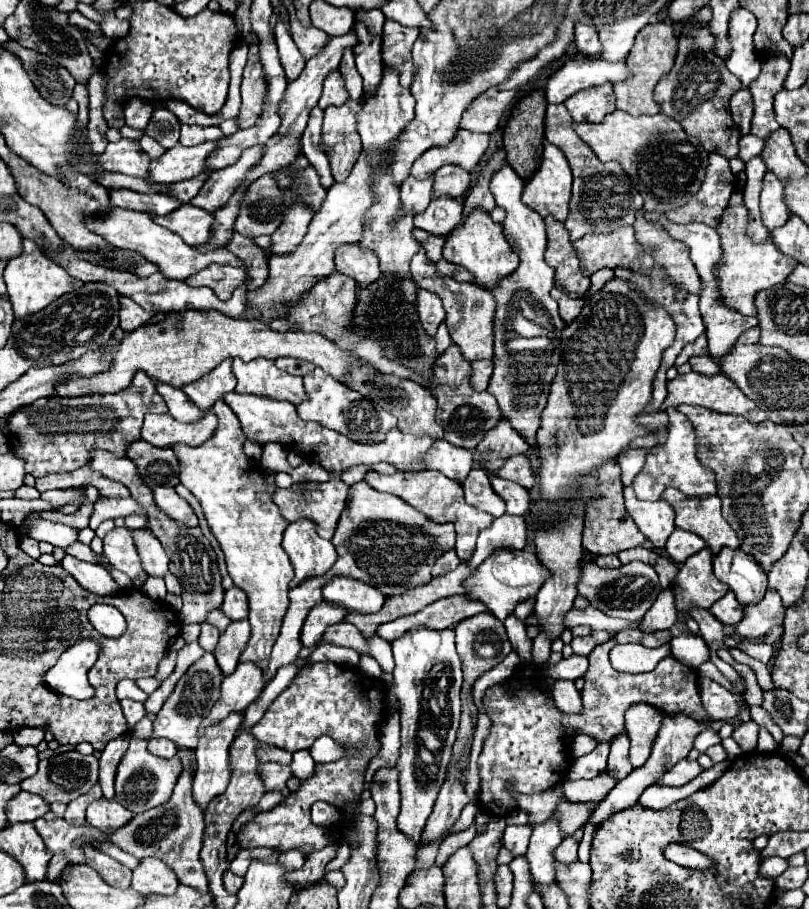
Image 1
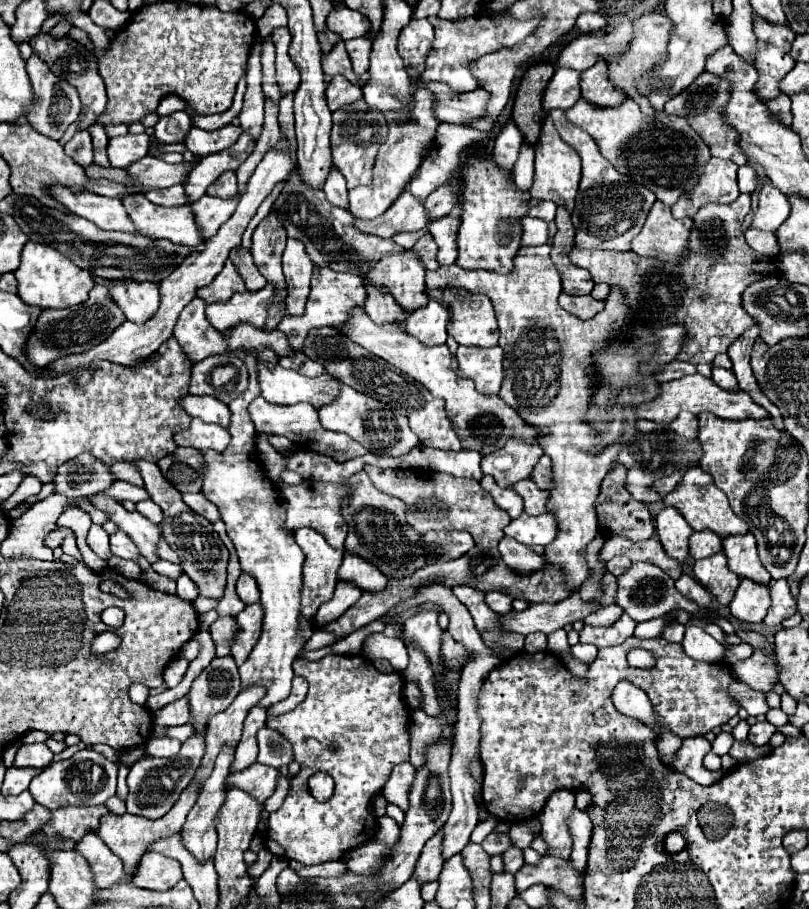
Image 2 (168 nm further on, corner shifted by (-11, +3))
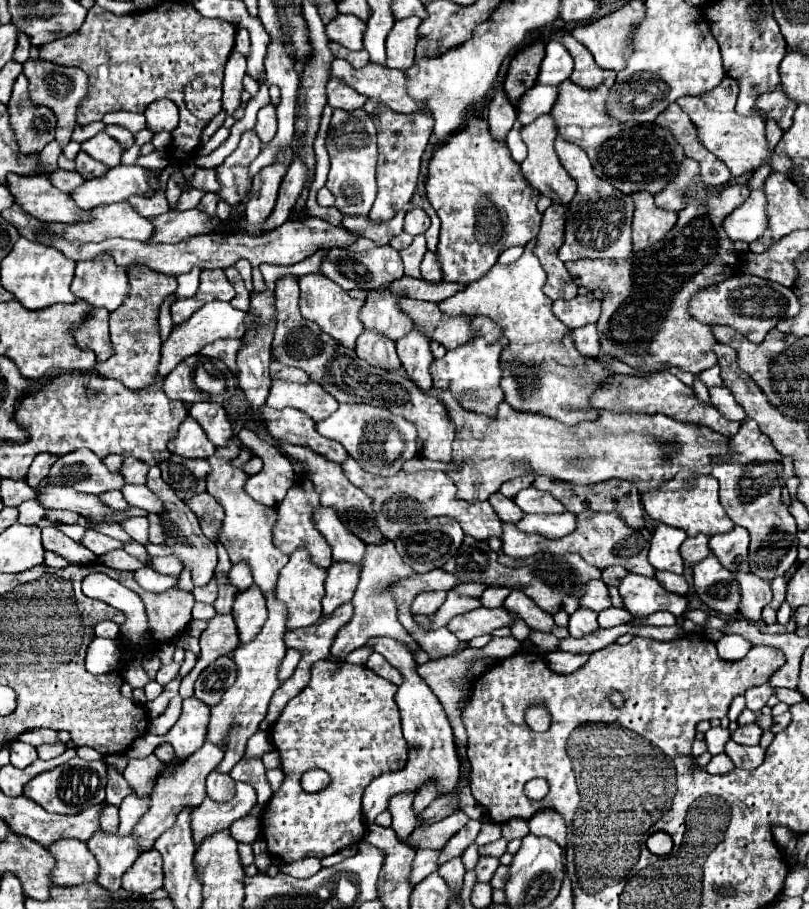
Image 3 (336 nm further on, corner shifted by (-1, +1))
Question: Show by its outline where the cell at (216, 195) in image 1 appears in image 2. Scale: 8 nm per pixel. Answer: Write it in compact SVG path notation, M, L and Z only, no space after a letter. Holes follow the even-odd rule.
M203 195L199 201L191 205L191 211L195 213L195 221L199 221L199 229L203 229L203 239L213 237L219 231L219 227L233 215L237 203L239 203L239 195L233 199Z

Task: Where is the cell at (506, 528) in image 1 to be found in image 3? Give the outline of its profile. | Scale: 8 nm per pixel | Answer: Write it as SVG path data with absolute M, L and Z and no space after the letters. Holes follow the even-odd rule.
M565 511L559 515L525 515L515 527L523 533L537 533L547 539L559 539L575 529L575 515Z

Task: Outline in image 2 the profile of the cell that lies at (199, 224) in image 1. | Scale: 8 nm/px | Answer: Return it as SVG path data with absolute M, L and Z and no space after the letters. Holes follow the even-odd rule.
M137 193L125 197L123 207L127 209L127 215L131 217L137 233L145 237L163 237L177 245L189 247L197 247L203 241L189 205L159 207L143 193Z

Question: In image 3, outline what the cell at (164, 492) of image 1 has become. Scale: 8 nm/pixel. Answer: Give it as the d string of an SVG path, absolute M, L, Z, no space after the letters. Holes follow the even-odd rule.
M195 495L189 501L185 501L187 507L199 517L201 529L209 539L217 537L217 531L221 527L221 519L223 519L223 509L221 505L211 497L211 495Z

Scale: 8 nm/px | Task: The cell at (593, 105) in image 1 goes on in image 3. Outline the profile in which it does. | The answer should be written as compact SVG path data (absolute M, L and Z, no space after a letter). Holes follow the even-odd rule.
M565 35L561 39L561 43L565 45L565 49L573 55L575 59L575 69L571 73L571 81L583 89L597 89L601 85L605 87L613 87L615 83L615 71L605 71L601 67L597 67L593 55L581 45L577 43L571 35Z

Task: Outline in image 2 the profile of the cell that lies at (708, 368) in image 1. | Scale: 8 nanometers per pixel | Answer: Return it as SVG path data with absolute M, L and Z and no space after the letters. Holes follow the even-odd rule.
M713 369L713 377L711 377L721 389L739 389L737 387L737 381L735 381L735 375L733 375L733 371L729 371L729 369Z

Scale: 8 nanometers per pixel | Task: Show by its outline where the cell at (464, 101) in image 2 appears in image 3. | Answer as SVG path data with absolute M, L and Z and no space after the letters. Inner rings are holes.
M335 57L331 63L331 77L341 79L357 93L383 101L397 113L419 113L425 103L413 99L407 93L407 75L399 69L377 67L367 63L363 69L353 69L345 59Z

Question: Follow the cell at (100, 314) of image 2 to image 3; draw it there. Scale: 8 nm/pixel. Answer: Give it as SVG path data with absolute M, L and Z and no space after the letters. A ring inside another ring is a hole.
M93 307L81 325L73 331L73 337L79 349L91 349L97 361L105 361L113 353L109 341L109 311L103 307Z

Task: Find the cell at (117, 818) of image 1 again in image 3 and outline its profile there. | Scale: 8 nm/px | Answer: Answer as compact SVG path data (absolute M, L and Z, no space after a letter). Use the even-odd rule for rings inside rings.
M99 829L93 833L87 845L89 845L89 851L97 857L97 863L101 867L101 875L97 877L97 881L109 891L115 891L121 887L123 873L143 853L143 849L139 847L139 839L133 833L129 835L113 833L111 835Z

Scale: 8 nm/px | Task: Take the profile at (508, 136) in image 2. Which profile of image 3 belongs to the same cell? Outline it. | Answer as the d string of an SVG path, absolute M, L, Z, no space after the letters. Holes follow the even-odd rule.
M497 89L497 93L493 95L493 101L489 105L489 131L491 131L493 139L505 141L515 119L517 119L517 115L515 115L509 99L505 99L505 91Z

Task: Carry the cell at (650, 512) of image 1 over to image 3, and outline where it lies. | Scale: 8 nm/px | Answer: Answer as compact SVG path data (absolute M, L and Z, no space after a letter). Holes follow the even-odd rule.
M659 523L653 531L649 563L659 571L663 569L671 573L683 573L683 559L681 559L679 547L685 539L687 539L687 533L683 529Z

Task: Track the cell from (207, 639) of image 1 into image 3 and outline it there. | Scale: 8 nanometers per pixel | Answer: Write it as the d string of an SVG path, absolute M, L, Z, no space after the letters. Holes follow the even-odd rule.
M215 615L209 623L207 629L201 633L199 637L201 643L201 655L197 659L197 665L193 667L193 671L181 681L181 689L179 695L191 697L193 695L193 683L199 677L199 673L213 663L217 657L221 655L229 655L231 651L237 649L239 639L237 639L237 627L231 615Z

